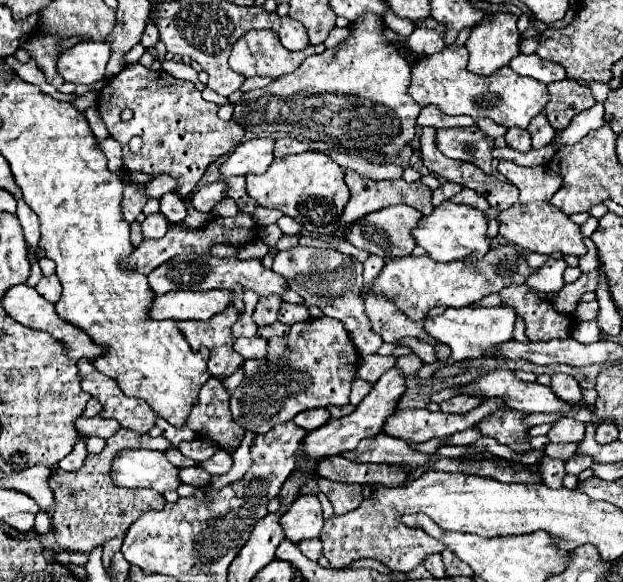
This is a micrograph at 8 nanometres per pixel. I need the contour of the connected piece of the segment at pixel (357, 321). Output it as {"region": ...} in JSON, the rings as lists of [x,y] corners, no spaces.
{"region":[[[295,246],[291,250],[279,252],[273,260],[273,272],[281,274],[289,288],[295,290],[299,296],[303,296],[305,306],[317,306],[323,310],[325,316],[337,318],[343,322],[347,332],[353,336],[353,344],[357,346],[357,352],[363,354],[377,354],[379,346],[383,344],[381,336],[371,332],[369,320],[363,312],[363,298],[359,296],[363,288],[363,266],[357,258],[341,254],[337,250],[329,248],[307,248],[307,246]]]}

